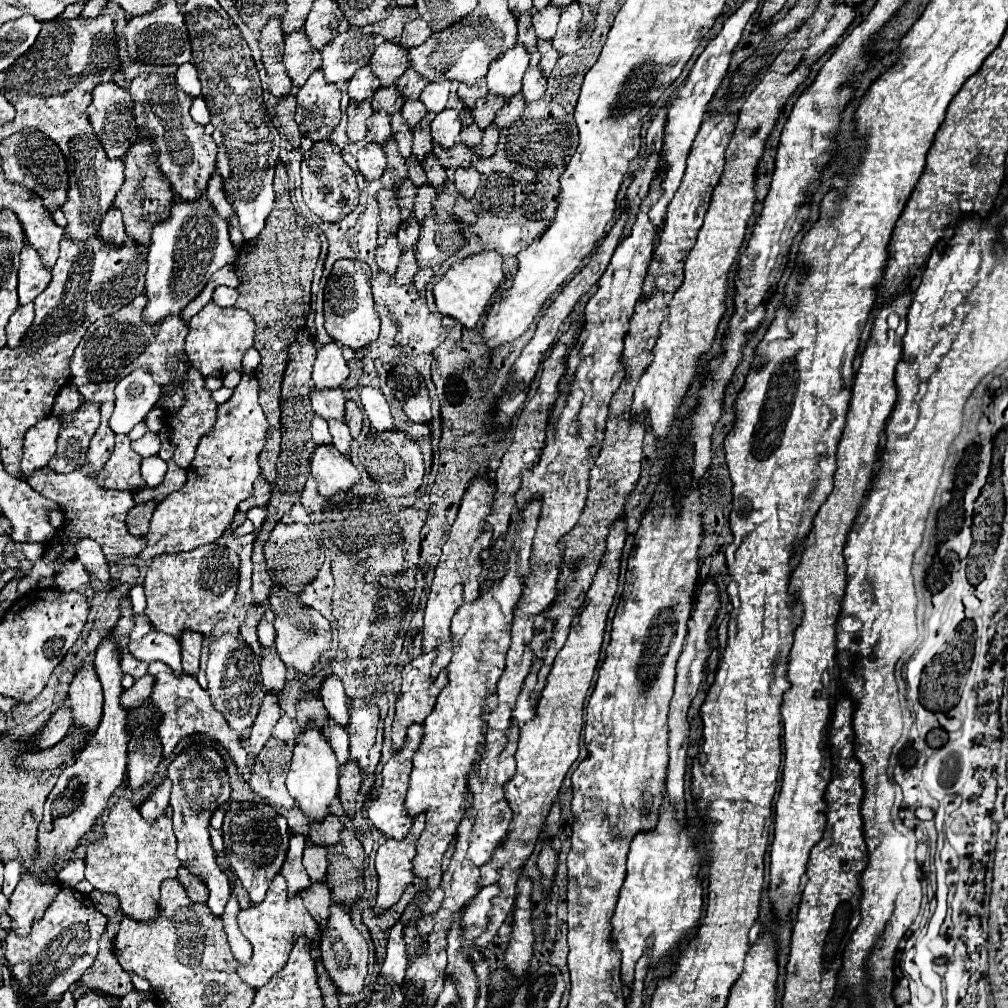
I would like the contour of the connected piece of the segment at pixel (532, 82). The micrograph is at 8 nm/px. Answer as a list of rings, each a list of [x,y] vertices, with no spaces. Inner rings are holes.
[[[539,68],[527,70],[525,76],[523,76],[523,98],[525,98],[525,102],[535,102],[535,100],[539,100],[539,98],[543,96],[545,88],[547,88],[545,84],[547,84],[547,80],[545,80],[545,76],[541,74]]]

